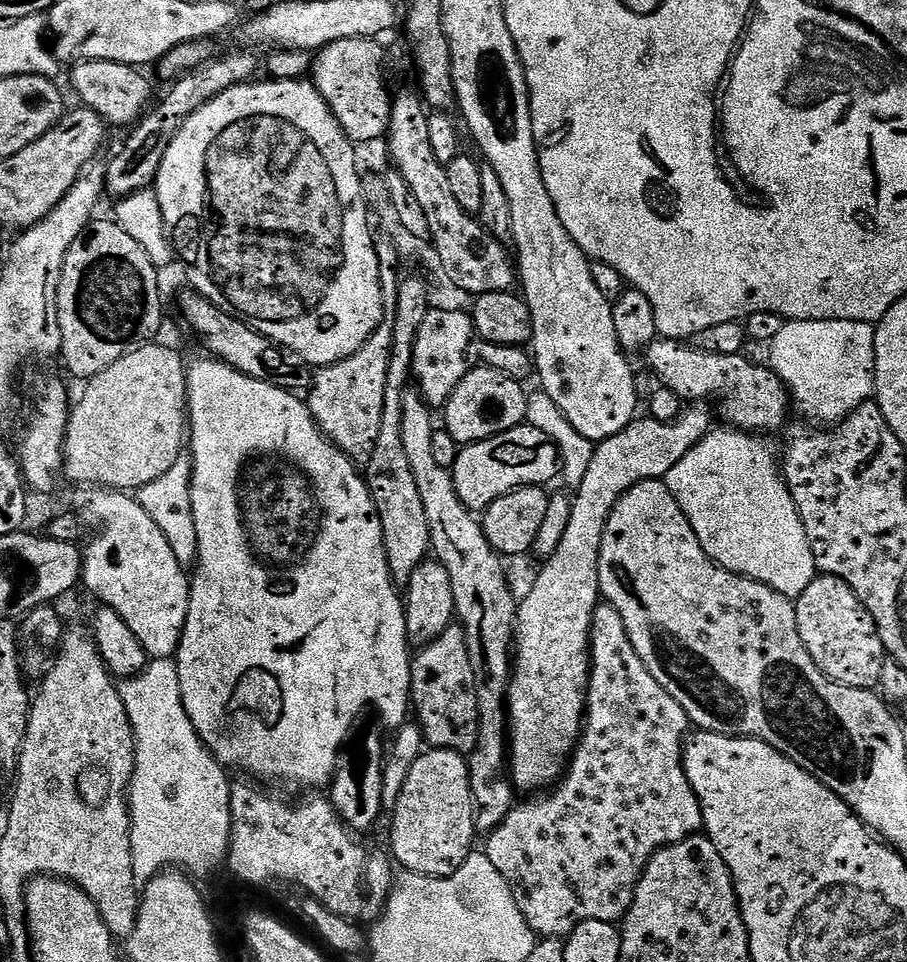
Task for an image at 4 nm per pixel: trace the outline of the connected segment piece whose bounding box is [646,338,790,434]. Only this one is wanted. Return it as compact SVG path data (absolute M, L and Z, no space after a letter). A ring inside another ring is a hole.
M663 338L648 347L646 356L649 370L663 387L674 390L681 402L717 400L725 425L749 434L769 434L778 431L788 420L788 385L767 363L755 364L744 354L706 354L706 350L698 350L695 343Z

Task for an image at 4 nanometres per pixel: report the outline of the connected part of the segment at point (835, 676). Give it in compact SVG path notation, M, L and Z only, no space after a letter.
M818 574L810 586L795 597L794 603L802 646L806 646L818 670L822 670L822 674L836 684L875 689L882 678L886 653L878 626L870 610L858 602L858 594L854 594L854 590L850 590L842 578Z

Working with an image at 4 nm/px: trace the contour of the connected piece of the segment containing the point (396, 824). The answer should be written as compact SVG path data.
M429 747L421 752L390 816L391 855L399 867L400 864L404 867L405 873L414 876L452 876L473 855L472 843L478 840L467 759L461 753L445 748Z

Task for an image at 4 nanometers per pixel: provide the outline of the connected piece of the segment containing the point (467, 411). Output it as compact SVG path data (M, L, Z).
M476 368L466 374L466 378L462 378L458 390L454 390L454 394L448 399L442 412L443 427L448 429L448 433L461 446L477 444L506 430L514 430L518 425L525 423L527 418L529 393L524 392L524 388L525 385L521 381L510 378L497 368Z

